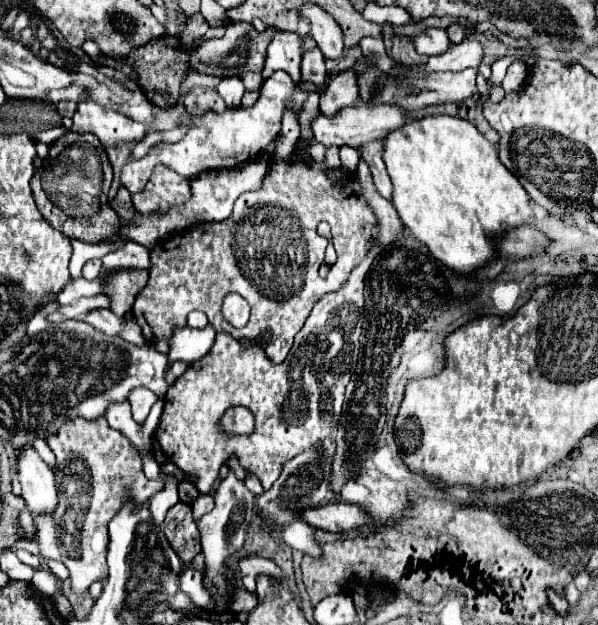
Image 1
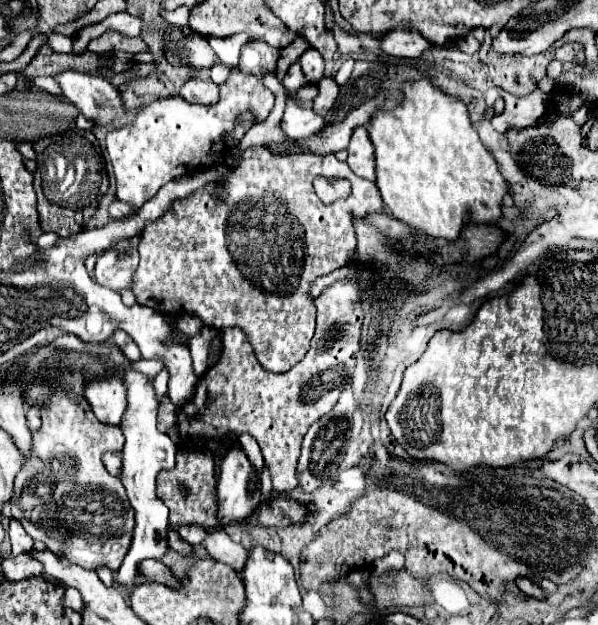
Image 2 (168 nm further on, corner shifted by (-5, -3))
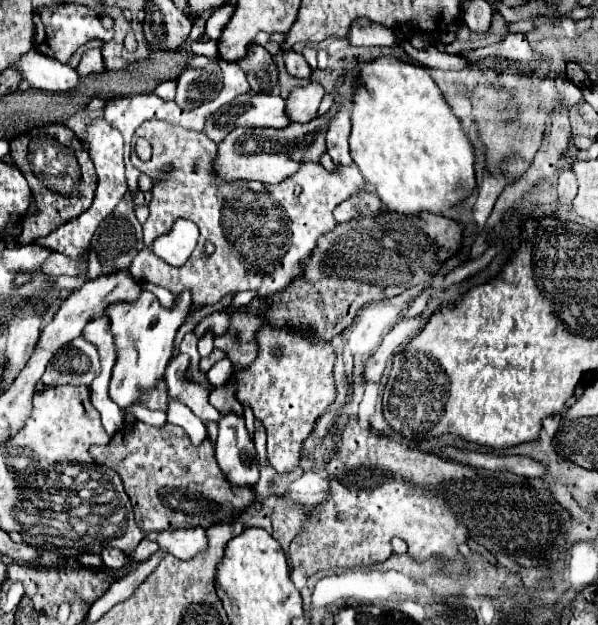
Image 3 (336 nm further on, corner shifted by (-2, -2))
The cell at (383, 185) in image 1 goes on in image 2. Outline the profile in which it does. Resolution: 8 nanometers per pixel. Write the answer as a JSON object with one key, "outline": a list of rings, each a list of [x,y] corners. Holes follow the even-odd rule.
{"outline":[[[357,127],[351,135],[347,147],[349,167],[363,179],[375,183],[375,147],[371,147],[371,137],[367,127]]]}

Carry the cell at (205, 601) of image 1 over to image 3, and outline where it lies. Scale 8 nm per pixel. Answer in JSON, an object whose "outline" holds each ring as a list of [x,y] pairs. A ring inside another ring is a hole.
{"outline":[[[102,548],[100,558],[102,558],[104,566],[110,568],[110,570],[120,570],[120,568],[126,566],[124,552],[122,550],[116,550],[116,548]]]}

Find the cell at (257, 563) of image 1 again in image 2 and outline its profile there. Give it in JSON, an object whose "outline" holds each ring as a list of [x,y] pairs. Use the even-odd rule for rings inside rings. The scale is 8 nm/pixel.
{"outline":[[[223,529],[209,533],[203,539],[203,545],[207,547],[207,551],[209,551],[209,555],[213,559],[217,559],[217,561],[227,563],[229,567],[233,567],[237,575],[239,575],[239,571],[243,571],[249,551],[241,543],[235,543]]]}

